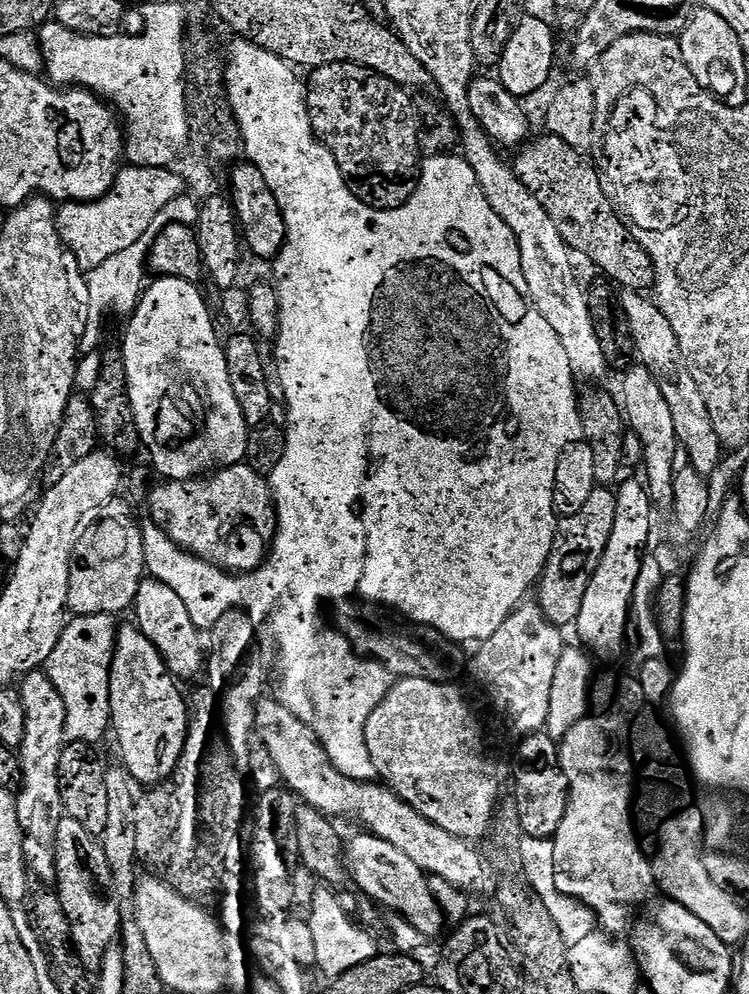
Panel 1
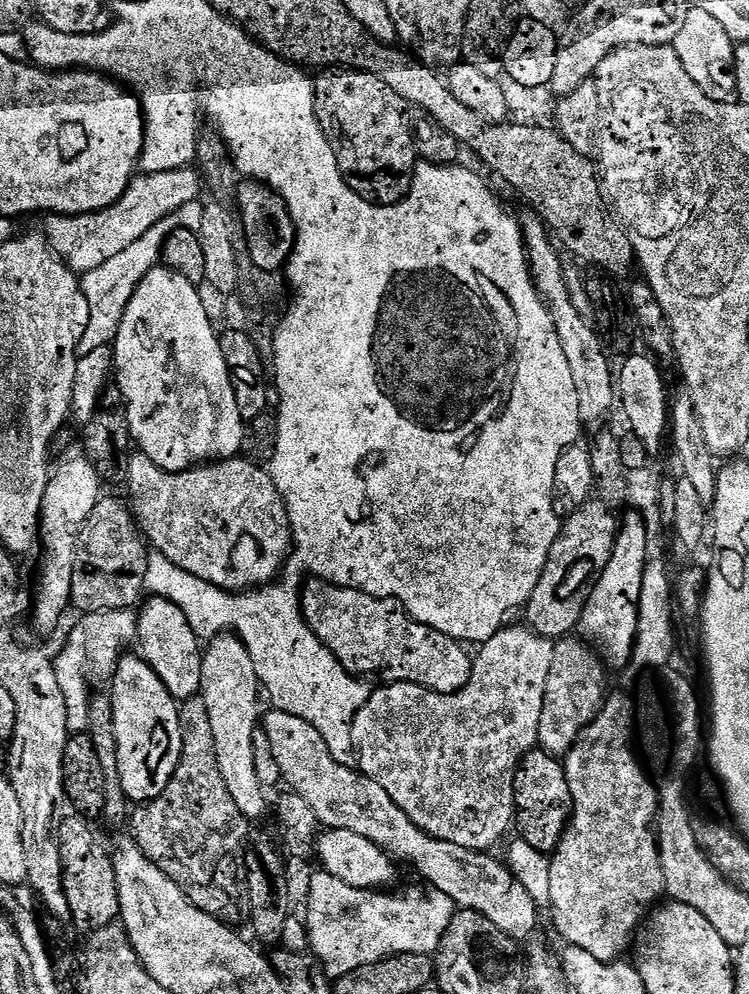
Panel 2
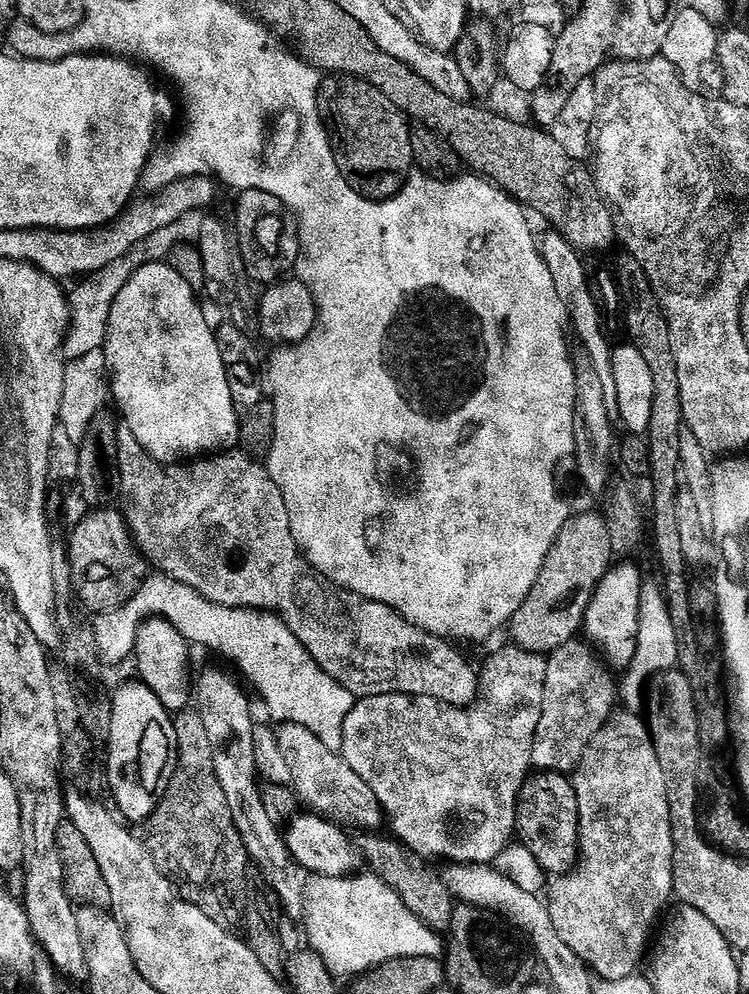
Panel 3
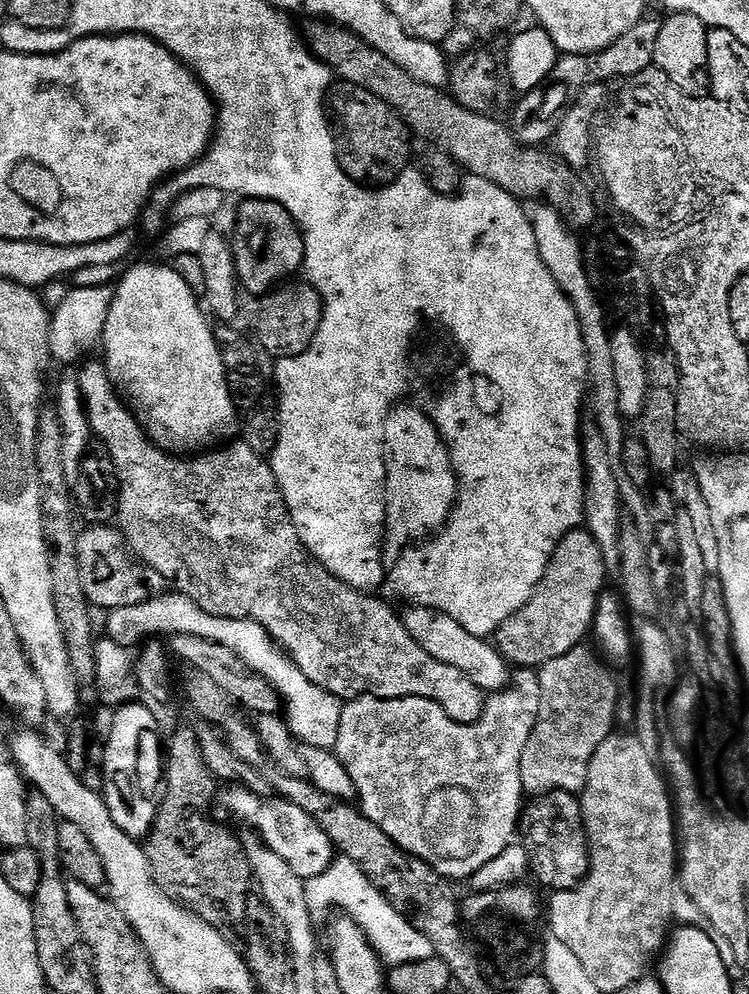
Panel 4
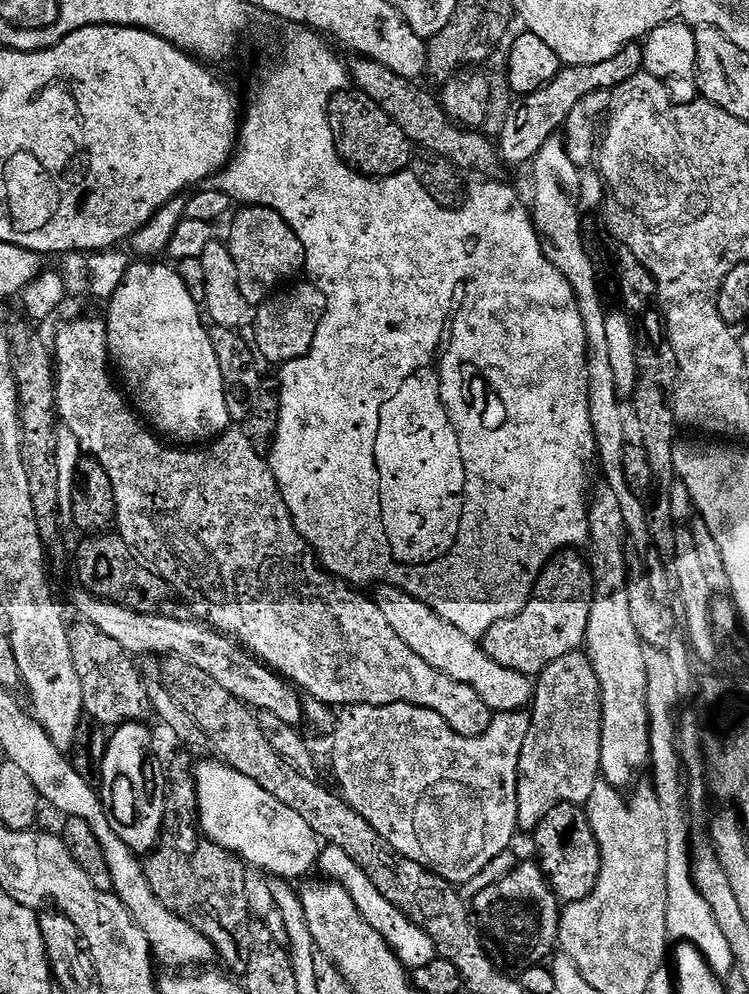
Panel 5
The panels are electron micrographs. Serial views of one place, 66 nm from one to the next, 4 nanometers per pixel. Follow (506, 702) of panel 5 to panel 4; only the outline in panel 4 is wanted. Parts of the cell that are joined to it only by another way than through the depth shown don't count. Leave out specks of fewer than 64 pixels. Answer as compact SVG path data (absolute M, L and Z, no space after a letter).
M408 606L405 609L402 619L406 630L410 630L410 638L414 638L414 642L418 642L418 646L422 646L426 654L438 658L438 662L446 662L446 666L454 666L465 672L485 694L501 691L509 683L510 665L501 656L495 643L489 642L485 637L470 634L470 630L454 622L454 618L435 612L432 608Z

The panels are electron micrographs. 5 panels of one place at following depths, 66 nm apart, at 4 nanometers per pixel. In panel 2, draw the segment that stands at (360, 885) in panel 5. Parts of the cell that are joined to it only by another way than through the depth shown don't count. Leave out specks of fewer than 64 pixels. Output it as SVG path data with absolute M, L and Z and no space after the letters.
M316 870L308 880L308 918L306 925L310 951L324 967L329 978L339 978L358 970L362 966L370 966L387 956L398 954L422 954L432 956L442 942L442 934L446 934L446 926L450 926L453 916L458 911L454 903L442 891L429 887L428 900L420 896L417 900L407 900L404 896L391 896L388 890L355 888L342 878L334 878L330 873Z

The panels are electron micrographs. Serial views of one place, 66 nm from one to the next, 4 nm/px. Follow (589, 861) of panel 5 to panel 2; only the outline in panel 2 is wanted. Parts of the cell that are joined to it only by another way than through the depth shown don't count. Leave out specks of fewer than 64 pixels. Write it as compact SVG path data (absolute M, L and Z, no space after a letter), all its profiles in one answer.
M543 750L526 753L516 768L516 814L514 828L519 839L530 843L539 852L550 854L557 845L568 826L572 814L572 795L566 782L563 763L557 757Z

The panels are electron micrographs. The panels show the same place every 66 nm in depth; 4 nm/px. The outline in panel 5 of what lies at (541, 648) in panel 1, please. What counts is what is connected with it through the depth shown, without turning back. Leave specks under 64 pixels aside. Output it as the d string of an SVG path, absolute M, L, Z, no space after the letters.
M349 704L339 709L334 720L332 736L332 772L340 783L338 792L354 810L358 812L374 828L378 834L398 854L410 858L419 864L428 865L434 874L438 874L451 884L463 886L474 874L478 874L490 861L498 858L498 854L509 851L513 846L512 839L518 836L518 762L522 754L522 742L526 742L526 734L532 725L531 715L527 711L497 712L493 715L490 726L480 736L463 736L452 731L437 712L427 712L424 708L415 708L412 704Z

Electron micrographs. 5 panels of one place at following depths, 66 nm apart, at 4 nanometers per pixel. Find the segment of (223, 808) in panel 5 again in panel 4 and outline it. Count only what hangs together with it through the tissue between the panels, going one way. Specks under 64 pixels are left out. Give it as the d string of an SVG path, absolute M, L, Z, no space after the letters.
M243 786L228 788L222 798L223 806L230 810L238 819L244 820L256 829L257 835L264 845L278 854L294 874L298 874L304 881L322 874L334 859L334 849L330 838L316 820L304 810L298 808L283 797L271 796L263 799Z

